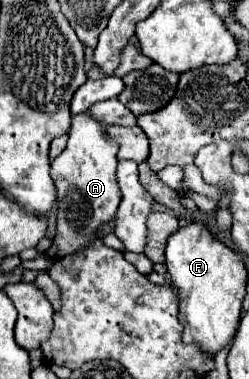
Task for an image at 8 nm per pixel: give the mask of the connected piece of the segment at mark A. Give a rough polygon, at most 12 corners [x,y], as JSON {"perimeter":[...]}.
{"perimeter":[[88,111],[50,163],[58,229],[50,257],[114,219],[118,143]]}

